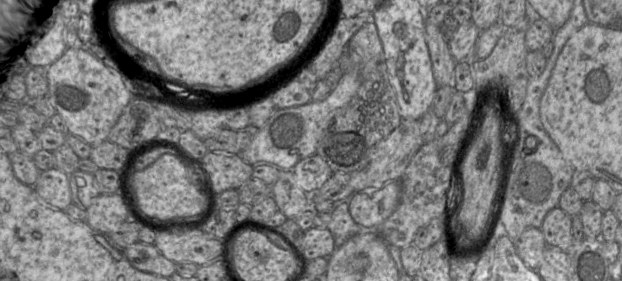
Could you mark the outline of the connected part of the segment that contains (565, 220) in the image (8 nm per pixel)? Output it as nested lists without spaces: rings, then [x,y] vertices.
[[[559,206],[546,215],[540,228],[547,246],[567,251],[573,243],[572,217]]]

